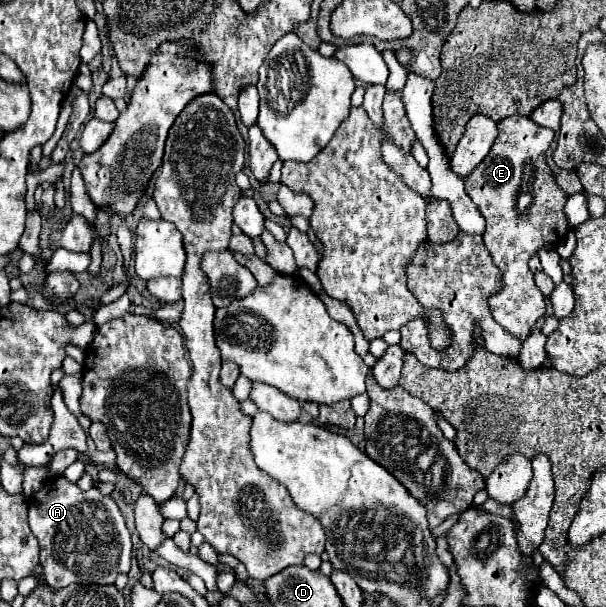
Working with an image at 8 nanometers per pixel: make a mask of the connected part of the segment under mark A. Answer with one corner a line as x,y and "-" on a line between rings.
65,477
51,479
29,501
29,525
39,541
43,567
41,579
53,591
71,583
115,583
119,573
129,573
131,537
125,519
109,495
101,495
95,487
81,491

